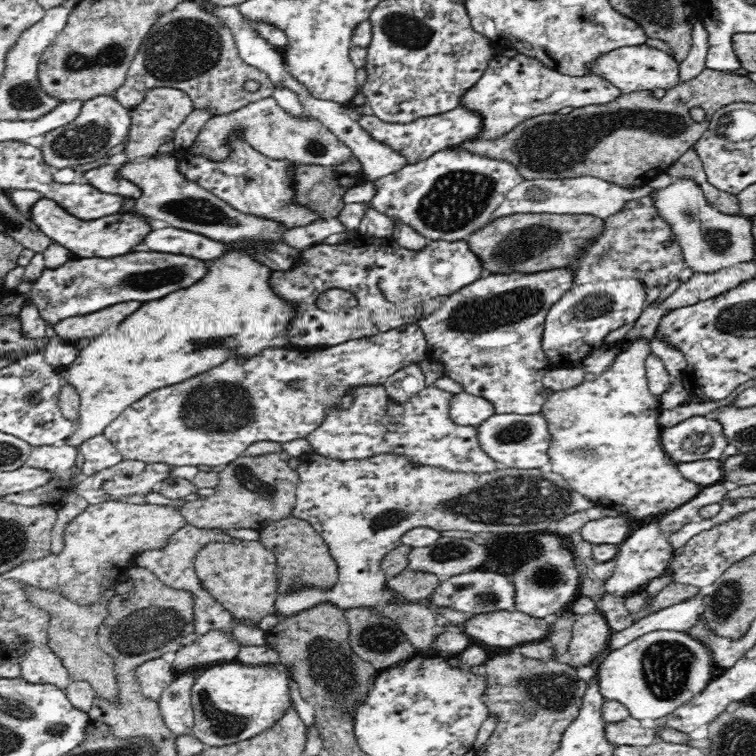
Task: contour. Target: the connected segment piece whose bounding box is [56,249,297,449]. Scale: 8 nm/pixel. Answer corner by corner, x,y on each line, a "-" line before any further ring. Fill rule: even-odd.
232,249
226,251
223,255
218,258
208,260
208,274
188,288
176,290
172,294
168,294
165,298
160,300
149,301
136,312
133,312
130,316
126,317
121,324
112,331
104,332
100,337
86,342
86,347
81,347
76,356
76,360
72,364
68,364
63,368
58,368
56,371
59,372
62,382
68,382
68,384
74,386
76,393
79,395
81,404
79,412
79,425
78,430
75,434
71,434
63,443
78,448
84,440
92,438
96,435
103,434
103,430
113,421
119,414
124,413
125,409
128,409
134,402
140,400
140,398
146,397
151,394
152,390
158,390
158,388
164,388
170,386
170,384
178,384
178,382
184,382
200,372
206,372
206,370
212,370
214,366
220,366
222,362
226,362
230,356
239,356
239,358
252,358
256,356
258,352
262,352
264,348
286,348
286,346
293,346
289,341
289,329
291,328
292,318
296,314
297,306
293,306
290,302
284,302
283,299
274,293
271,288
271,275
273,271
270,267
257,262
252,255
248,255
246,251
242,249

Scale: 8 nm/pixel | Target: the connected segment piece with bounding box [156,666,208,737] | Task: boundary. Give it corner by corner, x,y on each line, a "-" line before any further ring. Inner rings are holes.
200,666
192,672
177,674
157,701
165,725
176,736
192,734
195,714
191,705
191,690
195,680
208,668

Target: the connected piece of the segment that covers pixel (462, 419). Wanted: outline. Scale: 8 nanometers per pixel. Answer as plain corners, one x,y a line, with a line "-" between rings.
464,391
453,396
450,419
462,426
476,427
492,416
494,411
494,406
486,398

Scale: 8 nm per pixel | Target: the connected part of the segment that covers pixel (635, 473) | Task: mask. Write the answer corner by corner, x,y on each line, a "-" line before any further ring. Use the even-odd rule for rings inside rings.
638,338
628,350
618,354
610,370
597,375
595,380
584,381
574,388
554,390
540,411
548,421
548,431
552,437
548,446
548,468
563,476
576,492
594,504
614,508
620,514
626,513
636,519
672,512
692,500
701,490
695,482
684,478
677,463
662,449
662,427
658,423
662,409
659,398
649,389
645,370
646,358
650,352
649,342

